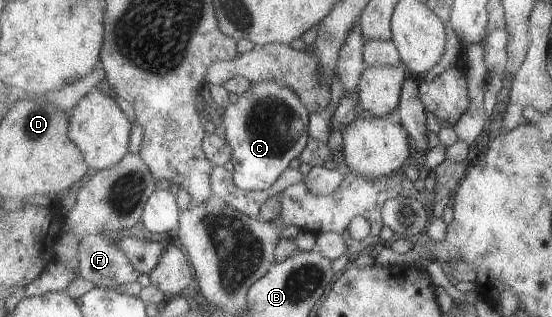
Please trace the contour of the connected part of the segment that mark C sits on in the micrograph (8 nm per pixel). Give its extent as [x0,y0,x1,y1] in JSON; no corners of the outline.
[223,79,311,190]

